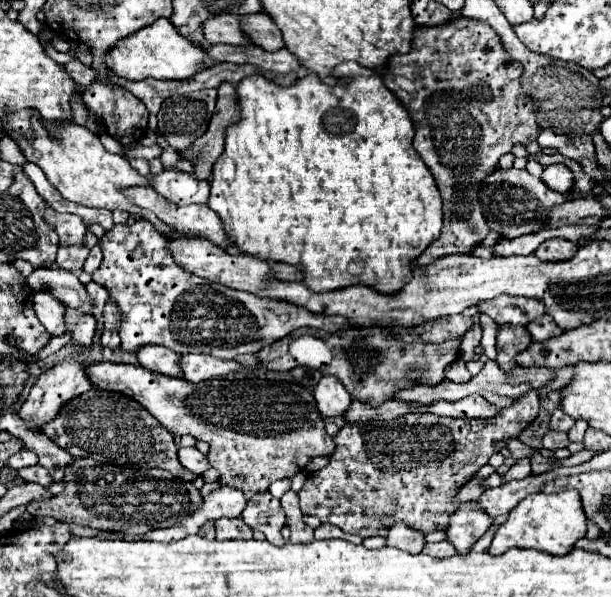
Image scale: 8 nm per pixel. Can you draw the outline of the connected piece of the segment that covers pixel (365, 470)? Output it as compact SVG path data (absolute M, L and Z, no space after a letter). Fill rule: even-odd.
M529 390L513 400L511 406L501 408L497 416L491 420L463 420L463 418L447 418L435 414L405 414L395 422L357 422L347 424L335 436L337 450L331 454L329 464L307 476L299 498L303 514L315 516L321 522L329 522L339 526L347 534L359 534L361 538L374 536L385 537L388 529L383 529L379 520L381 514L389 514L395 522L407 522L415 530L431 532L447 528L447 518L453 506L453 496L457 490L467 484L477 470L487 464L489 456L503 448L503 438L519 436L519 432L537 416L539 412L539 396L535 390Z

